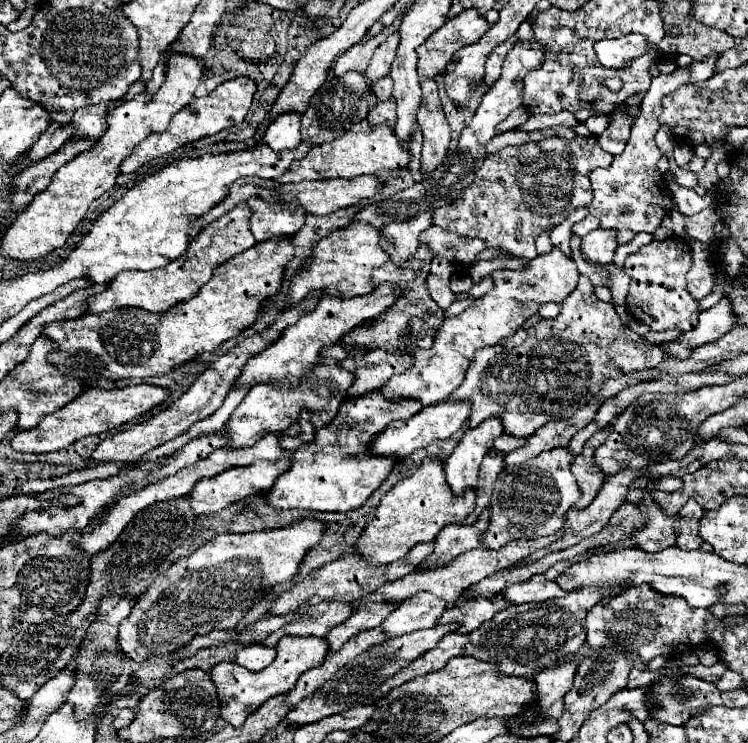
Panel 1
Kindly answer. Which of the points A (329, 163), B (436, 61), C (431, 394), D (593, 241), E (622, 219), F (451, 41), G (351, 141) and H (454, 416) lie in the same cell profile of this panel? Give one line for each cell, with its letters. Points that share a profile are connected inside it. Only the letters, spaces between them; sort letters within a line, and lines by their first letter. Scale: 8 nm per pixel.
A G
B F
C
D
E
H

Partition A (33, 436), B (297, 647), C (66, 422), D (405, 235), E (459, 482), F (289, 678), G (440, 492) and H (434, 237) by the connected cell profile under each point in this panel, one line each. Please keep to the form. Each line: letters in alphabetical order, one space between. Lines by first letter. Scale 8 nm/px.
A C
B F
D
E
G
H

